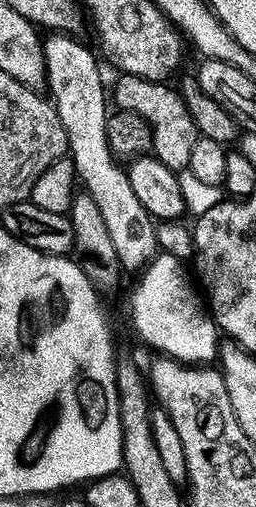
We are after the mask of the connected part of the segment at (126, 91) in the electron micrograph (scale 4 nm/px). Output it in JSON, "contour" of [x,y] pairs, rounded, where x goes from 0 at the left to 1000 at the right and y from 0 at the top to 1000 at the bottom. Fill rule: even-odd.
{"contour":[[[480,148],[461,156],[469,160],[449,168],[449,183],[441,176],[445,205],[453,199],[449,207],[469,217],[512,217],[574,239],[594,258],[594,290],[609,314],[680,337],[727,335],[781,258],[727,215],[703,178],[684,172],[664,176],[637,160],[570,160],[563,152]]]}

